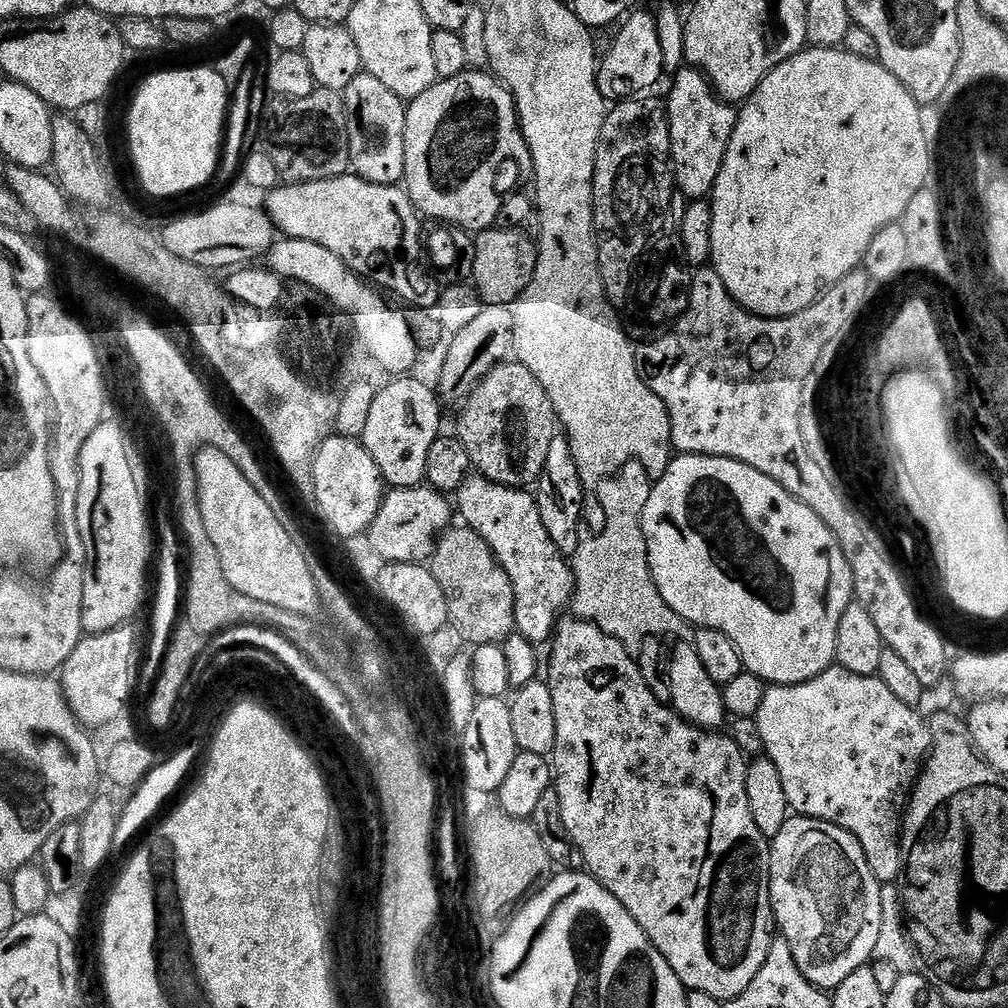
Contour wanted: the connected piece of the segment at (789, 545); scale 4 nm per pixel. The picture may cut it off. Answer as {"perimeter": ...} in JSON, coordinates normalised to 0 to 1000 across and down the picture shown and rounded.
{"perimeter":[[[672,451],[664,459],[661,471],[646,481],[643,495],[637,500],[635,520],[639,523],[647,572],[665,605],[672,607],[684,620],[690,623],[711,623],[713,627],[720,629],[733,645],[741,666],[769,681],[795,679],[826,662],[831,637],[831,617],[835,617],[835,609],[839,609],[841,600],[847,595],[845,563],[831,534],[822,526],[819,518],[815,518],[815,514],[812,514],[812,510],[804,506],[804,502],[800,502],[795,496],[789,496],[772,478],[768,478],[768,474],[724,454]]]}

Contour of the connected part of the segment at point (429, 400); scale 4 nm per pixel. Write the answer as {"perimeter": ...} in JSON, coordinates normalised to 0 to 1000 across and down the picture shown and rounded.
{"perimeter":[[[393,375],[391,379],[383,380],[382,386],[375,389],[367,404],[367,413],[363,418],[363,427],[359,434],[359,439],[363,446],[375,458],[375,466],[381,472],[382,481],[389,484],[415,484],[422,479],[425,470],[425,455],[428,443],[438,431],[437,425],[437,405],[438,398],[432,388],[429,389],[417,377],[405,377],[409,375]]]}

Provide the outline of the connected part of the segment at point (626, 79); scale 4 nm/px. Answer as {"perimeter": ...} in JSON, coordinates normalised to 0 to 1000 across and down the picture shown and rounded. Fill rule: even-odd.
{"perimeter":[[[628,11],[614,25],[616,28],[615,33],[611,36],[611,41],[604,46],[600,56],[598,53],[597,59],[594,61],[591,80],[593,89],[599,94],[600,100],[614,101],[634,96],[636,93],[642,92],[639,90],[649,86],[660,74],[651,17],[646,11],[644,13],[635,11]]]}

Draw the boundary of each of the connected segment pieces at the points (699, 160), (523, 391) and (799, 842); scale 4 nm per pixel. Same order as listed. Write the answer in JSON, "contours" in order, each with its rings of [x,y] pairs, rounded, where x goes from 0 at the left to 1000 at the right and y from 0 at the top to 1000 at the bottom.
{"contours":[[[[680,65],[666,76],[665,81],[667,88],[663,91],[661,106],[667,138],[669,183],[674,193],[682,194],[684,199],[696,198],[705,195],[706,186],[712,181],[712,169],[716,169],[732,111],[723,100],[714,98],[693,67]]],[[[501,359],[494,362],[468,388],[467,393],[459,398],[456,407],[454,435],[462,442],[469,465],[475,471],[507,484],[523,485],[535,477],[542,462],[542,450],[546,450],[546,438],[550,438],[554,431],[554,418],[542,387],[538,387],[538,379],[534,379],[534,375],[526,371],[524,364],[515,359]]],[[[793,808],[783,809],[780,819],[772,823],[770,829],[765,830],[766,850],[764,851],[764,891],[766,892],[766,907],[769,920],[773,928],[784,935],[784,942],[788,942],[788,952],[792,954],[792,962],[803,972],[809,980],[814,982],[828,982],[847,962],[858,959],[870,947],[869,939],[875,937],[873,928],[877,922],[877,900],[875,899],[875,877],[869,872],[865,865],[863,855],[847,827],[843,827],[839,822],[831,820],[830,817],[824,817],[818,813],[810,813],[807,810],[795,810]]]]}

